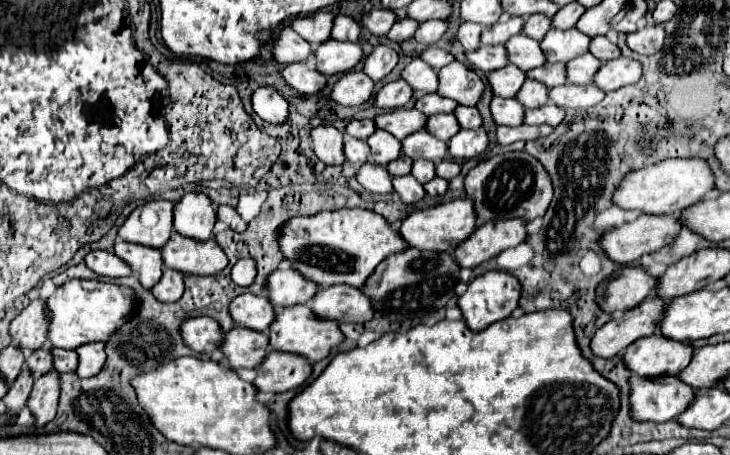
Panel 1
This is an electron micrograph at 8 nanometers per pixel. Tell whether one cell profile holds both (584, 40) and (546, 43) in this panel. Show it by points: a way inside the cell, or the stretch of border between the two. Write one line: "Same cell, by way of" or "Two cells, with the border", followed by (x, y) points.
Same cell, by way of (565, 46)

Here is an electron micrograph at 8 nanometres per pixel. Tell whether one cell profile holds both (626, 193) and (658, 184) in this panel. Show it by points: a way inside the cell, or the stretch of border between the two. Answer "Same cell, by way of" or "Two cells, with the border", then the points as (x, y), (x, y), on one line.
Same cell, by way of (642, 192)

